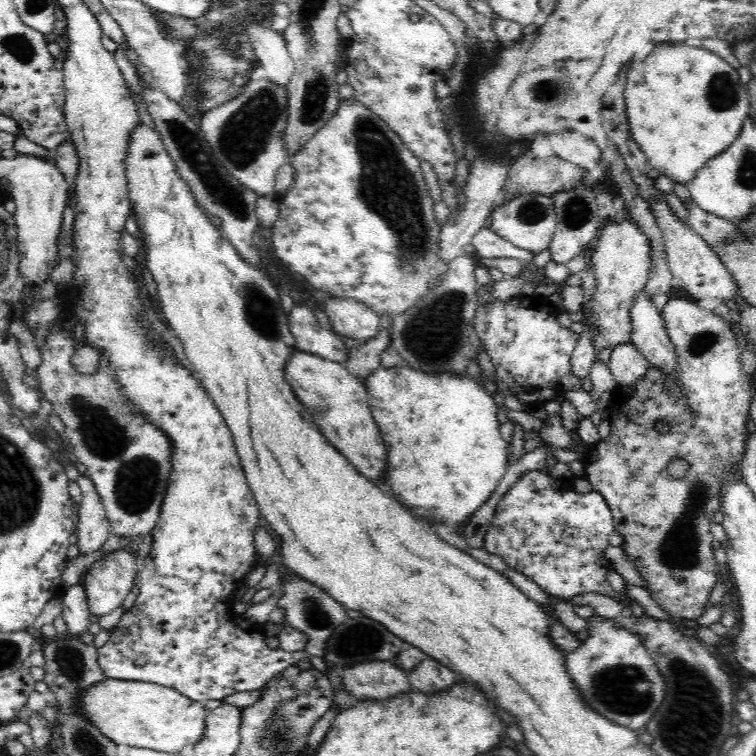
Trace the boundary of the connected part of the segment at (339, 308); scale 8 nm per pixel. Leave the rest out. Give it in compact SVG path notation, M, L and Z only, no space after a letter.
M332 297L326 301L323 311L328 315L331 330L348 340L367 342L381 328L380 315L356 300Z

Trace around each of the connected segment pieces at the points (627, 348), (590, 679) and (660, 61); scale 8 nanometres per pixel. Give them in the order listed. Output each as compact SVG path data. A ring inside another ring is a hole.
M631 343L612 347L608 364L617 386L632 386L651 368L647 358Z
M598 614L587 619L587 628L590 636L580 642L580 646L566 655L566 666L572 676L572 680L578 684L584 700L588 706L592 706L602 716L614 720L616 724L628 726L628 728L642 728L650 722L650 718L666 698L666 681L660 673L656 661L650 656L644 643L628 629L624 630L624 621L619 618L604 618Z
M661 42L654 45L653 50L646 58L640 62L640 64L632 64L630 66L630 72L628 72L628 86L626 86L626 114L630 125L630 132L636 144L640 145L640 149L644 151L646 159L648 159L648 166L650 168L656 168L656 170L662 172L662 174L670 177L672 182L680 182L687 184L695 177L695 174L711 160L712 157L719 155L720 152L726 150L728 146L736 140L740 129L742 128L744 119L748 116L748 112L751 108L751 102L748 96L746 87L742 85L740 80L739 71L736 68L732 68L724 58L721 58L714 51L704 49L696 42L684 42L684 43L667 43Z

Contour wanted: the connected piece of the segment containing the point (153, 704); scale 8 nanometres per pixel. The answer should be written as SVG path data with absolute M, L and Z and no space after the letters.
M106 678L84 690L76 702L78 711L116 745L136 746L168 754L194 747L206 730L205 702L193 701L169 686Z

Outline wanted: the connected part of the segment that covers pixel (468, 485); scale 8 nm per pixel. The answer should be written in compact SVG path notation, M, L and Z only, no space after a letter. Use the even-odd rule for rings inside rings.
M380 366L380 370L372 372L372 376L368 375L365 379L368 386L368 396L370 396L370 410L380 426L380 434L384 438L384 444L388 446L388 470L384 474L384 482L390 486L390 490L394 492L396 500L400 500L402 504L408 506L416 506L422 508L424 512L428 510L430 516L424 516L426 520L434 520L434 518L446 518L451 524L467 523L470 518L486 500L492 496L496 490L500 480L506 474L509 467L507 448L508 442L502 439L500 435L500 422L498 421L498 406L496 406L493 395L484 389L480 380L473 379L468 376L452 376L452 374L424 374L420 370L412 370L408 366L396 366L396 368L384 368Z

